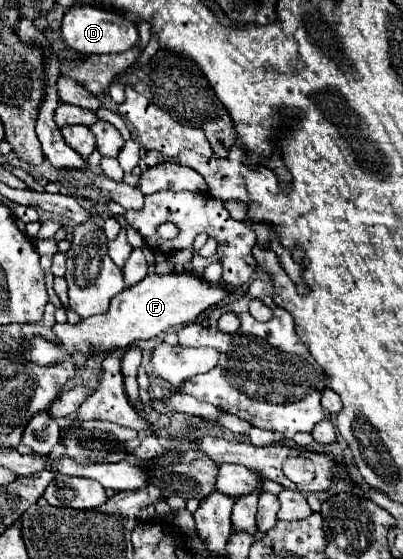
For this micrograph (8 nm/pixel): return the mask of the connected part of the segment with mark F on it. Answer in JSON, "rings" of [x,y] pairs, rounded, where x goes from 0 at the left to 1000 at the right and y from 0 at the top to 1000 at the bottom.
{"rings":[[[427,487],[412,494],[397,490],[367,490],[352,504],[313,515],[298,522],[263,562],[228,565],[213,572],[199,572],[199,580],[179,583],[139,580],[134,597],[149,605],[144,615],[119,612],[109,605],[84,608],[84,623],[69,623],[65,633],[74,637],[74,648],[94,655],[119,655],[159,637],[179,637],[184,626],[203,626],[213,637],[223,637],[223,626],[233,630],[263,630],[263,626],[308,626],[333,612],[387,605],[402,594],[417,594],[437,583],[457,583],[481,576],[506,555],[521,547],[536,547],[571,519],[556,512],[516,508],[496,490],[481,487]]]}

